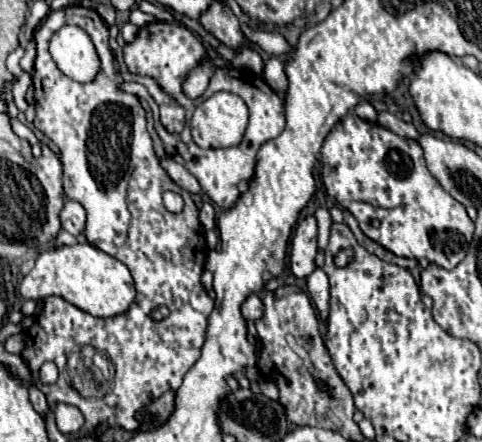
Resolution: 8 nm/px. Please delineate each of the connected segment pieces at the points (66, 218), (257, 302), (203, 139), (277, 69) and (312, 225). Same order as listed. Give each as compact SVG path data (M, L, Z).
M65 202L63 210L61 210L61 224L63 230L71 232L73 236L79 236L85 230L85 220L87 220L87 212L79 202Z
M257 294L249 296L245 300L245 304L241 306L241 312L243 312L245 320L259 320L263 316L263 302L261 302L261 298Z
M215 92L197 106L191 118L191 132L201 148L225 148L241 142L245 124L247 106L241 96Z
M269 58L265 62L265 72L263 72L263 78L265 82L279 94L285 96L287 92L287 74L285 74L285 68L283 68L283 62L279 58Z
M313 216L301 220L291 240L291 272L297 278L307 278L315 266L317 254L317 222Z

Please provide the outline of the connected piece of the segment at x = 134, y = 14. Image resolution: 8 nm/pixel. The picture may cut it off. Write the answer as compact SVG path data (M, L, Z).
M133 8L131 10L131 16L129 16L129 20L135 24L135 26L145 26L145 24L151 24L153 20L155 20L155 16L151 16L151 14L145 14L145 12L141 12L139 8Z

